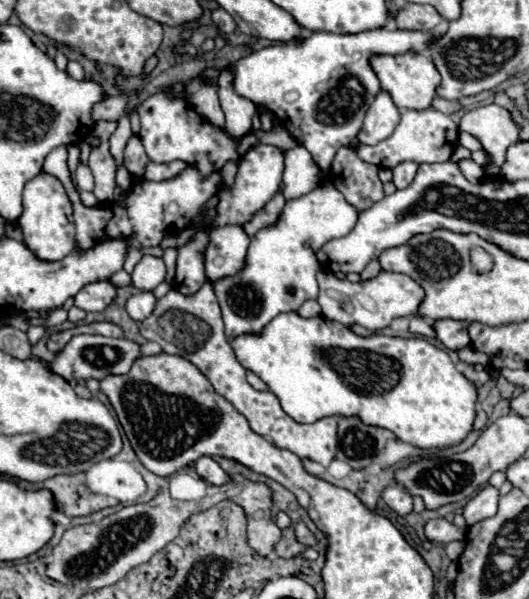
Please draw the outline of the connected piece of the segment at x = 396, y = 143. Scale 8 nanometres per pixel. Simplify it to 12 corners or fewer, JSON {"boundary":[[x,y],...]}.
{"boundary":[[436,109],[406,111],[396,131],[356,143],[382,169],[448,161],[458,125]]}

